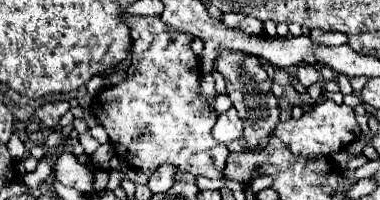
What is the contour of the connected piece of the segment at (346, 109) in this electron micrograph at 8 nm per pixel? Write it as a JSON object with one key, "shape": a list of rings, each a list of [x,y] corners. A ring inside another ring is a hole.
{"shape":[[[325,100],[321,104],[315,104],[313,110],[305,112],[299,120],[287,120],[283,124],[277,124],[273,134],[279,140],[283,140],[293,154],[313,158],[317,154],[331,156],[333,152],[349,146],[351,142],[355,142],[361,136],[361,128],[357,124],[357,116],[351,106],[335,104],[333,100]]]}

